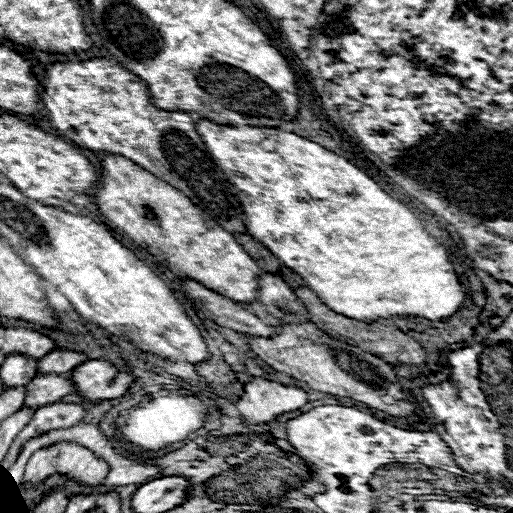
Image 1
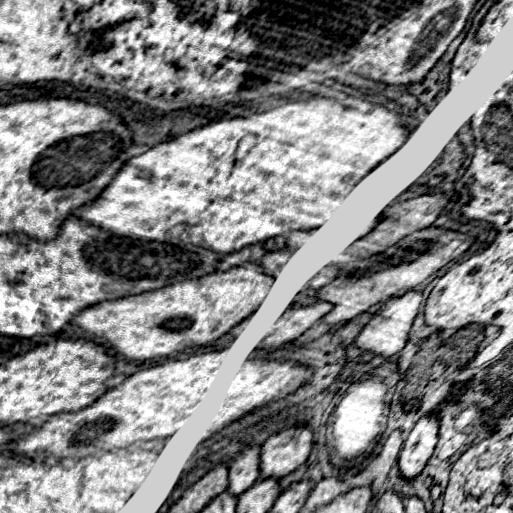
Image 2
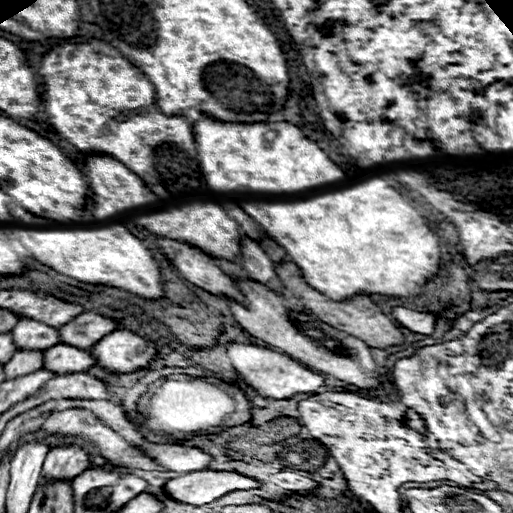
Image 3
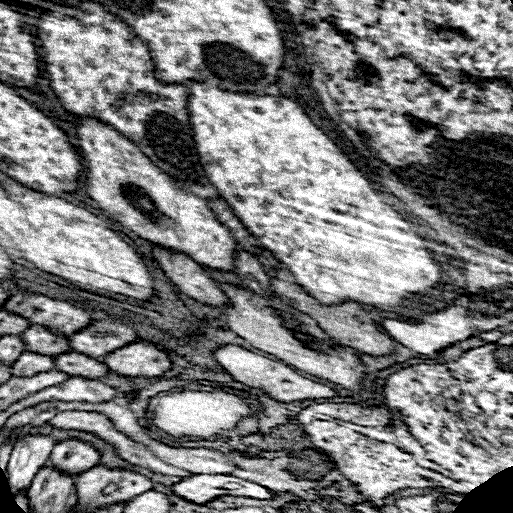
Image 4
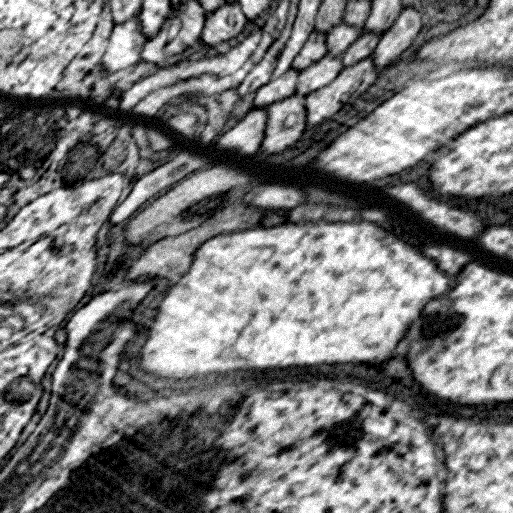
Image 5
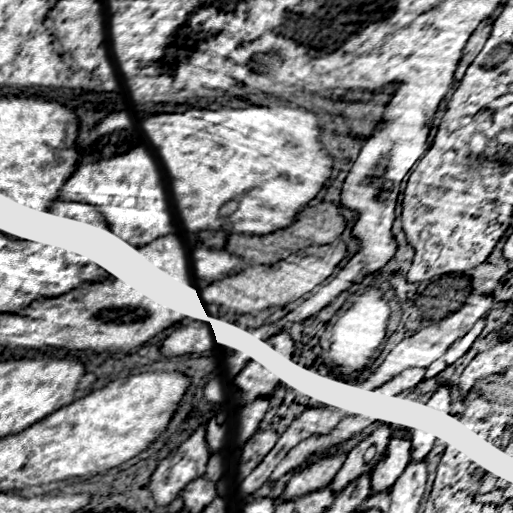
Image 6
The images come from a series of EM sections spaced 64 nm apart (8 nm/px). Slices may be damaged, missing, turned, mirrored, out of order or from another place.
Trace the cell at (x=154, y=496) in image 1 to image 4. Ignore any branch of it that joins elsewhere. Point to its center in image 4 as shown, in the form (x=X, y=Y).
(x=199, y=489)

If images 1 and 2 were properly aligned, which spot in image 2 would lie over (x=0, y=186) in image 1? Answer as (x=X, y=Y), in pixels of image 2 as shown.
(x=62, y=425)

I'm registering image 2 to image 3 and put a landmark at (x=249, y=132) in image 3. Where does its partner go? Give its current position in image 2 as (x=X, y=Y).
(x=111, y=176)

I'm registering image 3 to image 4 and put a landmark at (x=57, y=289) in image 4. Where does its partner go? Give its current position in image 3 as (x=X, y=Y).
(x=54, y=276)

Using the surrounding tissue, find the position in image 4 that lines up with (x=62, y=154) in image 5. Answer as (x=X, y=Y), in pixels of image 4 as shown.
(x=317, y=480)

